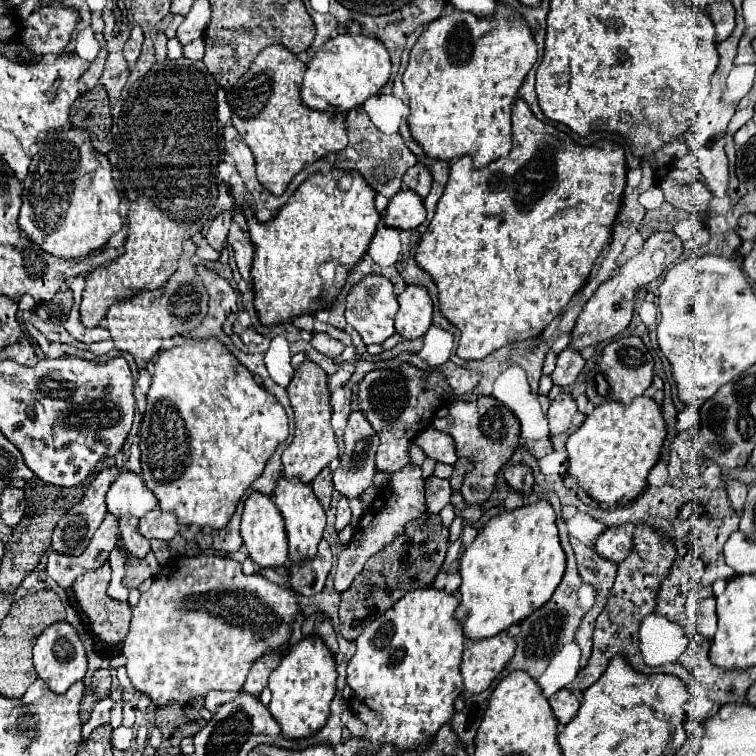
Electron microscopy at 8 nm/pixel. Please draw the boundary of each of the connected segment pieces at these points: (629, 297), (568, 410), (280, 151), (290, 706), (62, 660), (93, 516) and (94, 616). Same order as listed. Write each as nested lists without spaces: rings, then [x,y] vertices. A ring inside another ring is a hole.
[[[672,231],[654,233],[648,241],[644,241],[644,247],[622,267],[618,267],[616,275],[610,277],[606,283],[602,283],[592,295],[592,299],[584,305],[584,309],[578,315],[576,327],[570,333],[570,347],[582,351],[588,345],[598,345],[622,333],[632,319],[636,289],[656,281],[664,271],[668,271],[680,259],[680,255],[682,255],[682,241]]]
[[[560,393],[548,407],[546,411],[546,419],[548,419],[548,425],[550,425],[550,435],[558,435],[558,433],[564,433],[570,429],[572,425],[572,415],[576,413],[576,403],[572,399],[570,393]]]
[[[270,45],[256,55],[250,69],[226,97],[232,109],[232,125],[254,155],[256,177],[272,195],[282,195],[306,165],[312,165],[328,153],[342,151],[348,143],[342,113],[310,111],[300,101],[304,71],[306,63],[296,55],[282,45]]]
[[[308,637],[296,643],[280,661],[278,669],[272,671],[268,689],[272,691],[272,701],[268,705],[272,717],[280,723],[280,731],[286,739],[300,739],[300,737],[310,737],[318,729],[324,727],[328,715],[330,715],[330,703],[336,693],[336,663],[330,653],[330,649],[322,643],[320,637]]]
[[[64,621],[54,623],[42,631],[42,635],[38,637],[38,641],[34,645],[32,661],[34,661],[36,675],[40,679],[44,679],[46,685],[50,687],[50,691],[54,691],[54,693],[68,691],[68,687],[72,683],[84,681],[84,675],[86,675],[86,651],[82,647],[82,641],[80,641],[76,629]]]
[[[106,467],[88,487],[88,491],[84,493],[84,497],[80,499],[80,503],[76,503],[72,509],[68,509],[60,521],[56,523],[54,527],[54,533],[52,533],[52,551],[56,553],[62,553],[62,555],[82,555],[84,549],[88,547],[92,535],[96,533],[96,529],[100,527],[100,523],[104,521],[106,517],[106,491],[108,487],[112,485],[112,481],[116,481],[116,477],[120,475],[120,471],[116,467]]]
[[[110,563],[102,565],[98,571],[88,571],[84,575],[80,575],[74,585],[72,585],[72,591],[76,595],[76,601],[80,603],[82,611],[86,613],[88,621],[90,621],[90,629],[92,633],[104,641],[104,643],[122,643],[126,639],[126,633],[128,633],[128,623],[130,623],[130,615],[132,615],[132,607],[128,603],[118,603],[114,599],[108,597],[106,589],[108,589],[108,583],[110,583]]]

